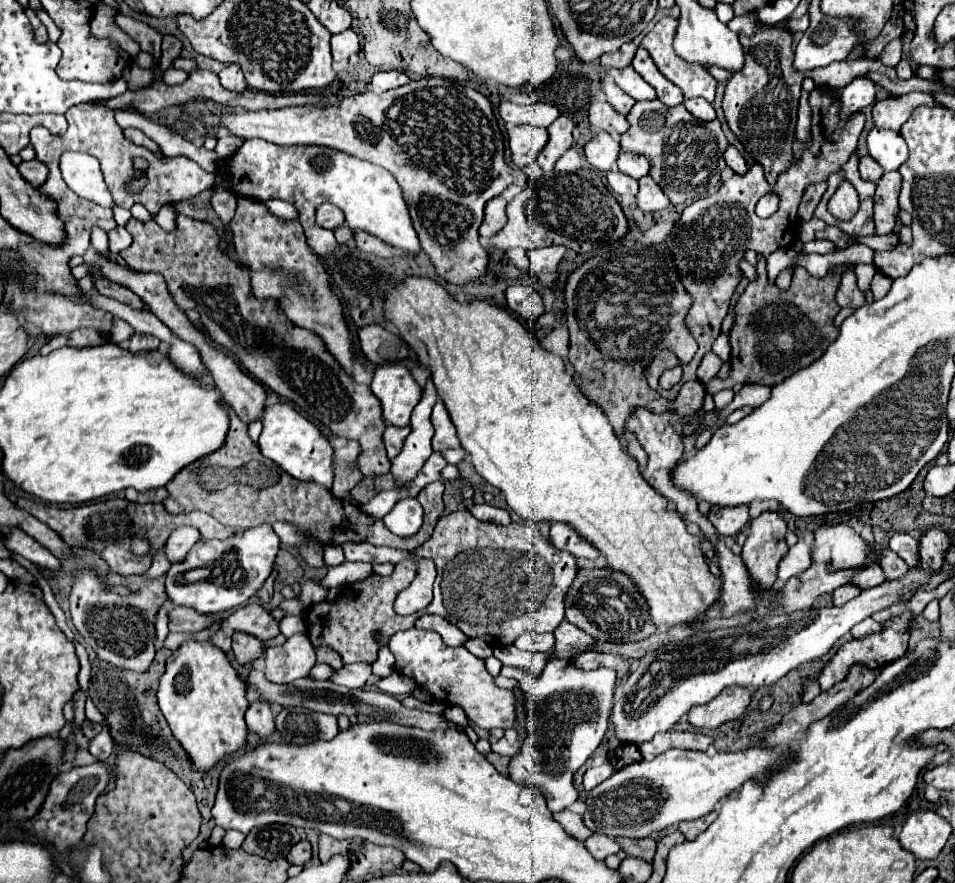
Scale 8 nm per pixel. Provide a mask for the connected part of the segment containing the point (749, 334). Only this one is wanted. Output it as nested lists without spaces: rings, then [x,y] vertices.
[[[761,256],[757,262],[757,274],[759,278],[755,282],[749,282],[735,306],[737,318],[729,334],[733,368],[731,376],[727,380],[713,378],[711,382],[707,382],[705,388],[711,394],[723,388],[733,388],[737,382],[775,386],[793,372],[821,358],[839,334],[839,330],[833,326],[833,318],[839,312],[839,306],[835,302],[835,290],[841,280],[839,276],[815,278],[807,274],[805,268],[795,268],[791,288],[783,292],[777,286],[767,284],[765,258]]]

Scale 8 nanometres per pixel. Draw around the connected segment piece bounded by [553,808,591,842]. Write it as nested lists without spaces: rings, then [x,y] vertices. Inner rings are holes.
[[[569,808],[567,810],[563,810],[563,812],[557,812],[557,814],[553,814],[553,818],[563,826],[563,830],[569,834],[569,836],[573,836],[575,840],[587,840],[589,836],[591,836],[591,830],[587,828],[587,826],[583,826],[583,818],[579,816],[579,814],[575,814],[575,812],[571,812]]]

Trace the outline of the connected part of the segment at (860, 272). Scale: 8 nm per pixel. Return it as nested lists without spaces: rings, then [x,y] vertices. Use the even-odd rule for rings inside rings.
[[[857,264],[855,266],[855,276],[857,276],[857,286],[861,292],[867,292],[869,290],[869,284],[871,284],[871,278],[875,276],[877,268],[873,264]]]

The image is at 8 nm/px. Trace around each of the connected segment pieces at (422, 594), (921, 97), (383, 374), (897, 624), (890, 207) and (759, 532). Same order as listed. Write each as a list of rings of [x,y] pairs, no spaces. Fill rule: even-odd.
[[[415,558],[415,564],[417,564],[415,580],[409,584],[409,588],[399,592],[395,600],[395,610],[397,614],[403,614],[403,616],[423,610],[433,598],[435,564],[429,558]]]
[[[909,92],[903,96],[879,100],[873,104],[873,122],[877,128],[891,128],[899,132],[903,122],[907,122],[911,110],[920,105],[934,107],[938,103],[931,94],[925,92]]]
[[[385,364],[375,370],[370,389],[381,400],[383,418],[393,426],[407,426],[421,388],[403,364]]]
[[[903,614],[903,616],[897,616],[893,618],[891,622],[887,622],[883,626],[883,632],[881,634],[873,634],[873,636],[865,636],[865,638],[859,638],[859,640],[853,640],[853,642],[847,642],[841,646],[841,650],[831,658],[831,662],[825,666],[825,670],[819,674],[819,684],[821,684],[821,690],[829,690],[835,682],[839,682],[841,678],[845,678],[847,670],[851,664],[855,662],[861,662],[861,664],[867,664],[869,668],[879,668],[881,664],[885,662],[893,662],[901,656],[905,656],[907,652],[907,638],[909,634],[905,632],[907,628],[907,622],[909,622],[909,614]]]
[[[885,172],[877,182],[875,194],[875,226],[877,234],[893,232],[897,224],[897,210],[899,210],[899,192],[901,192],[901,174],[899,172]]]
[[[763,512],[759,518],[751,520],[749,536],[743,546],[741,558],[755,582],[763,592],[777,580],[777,566],[789,552],[785,542],[787,522],[777,512]]]

